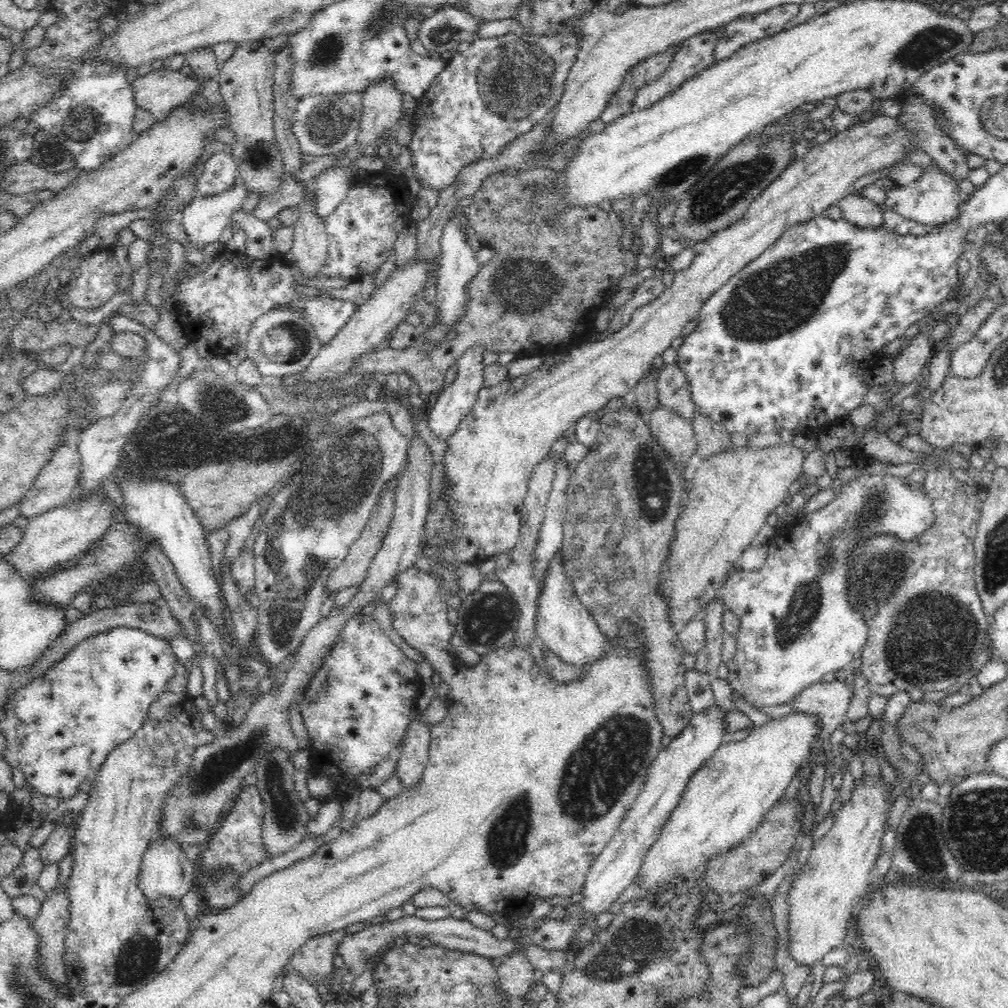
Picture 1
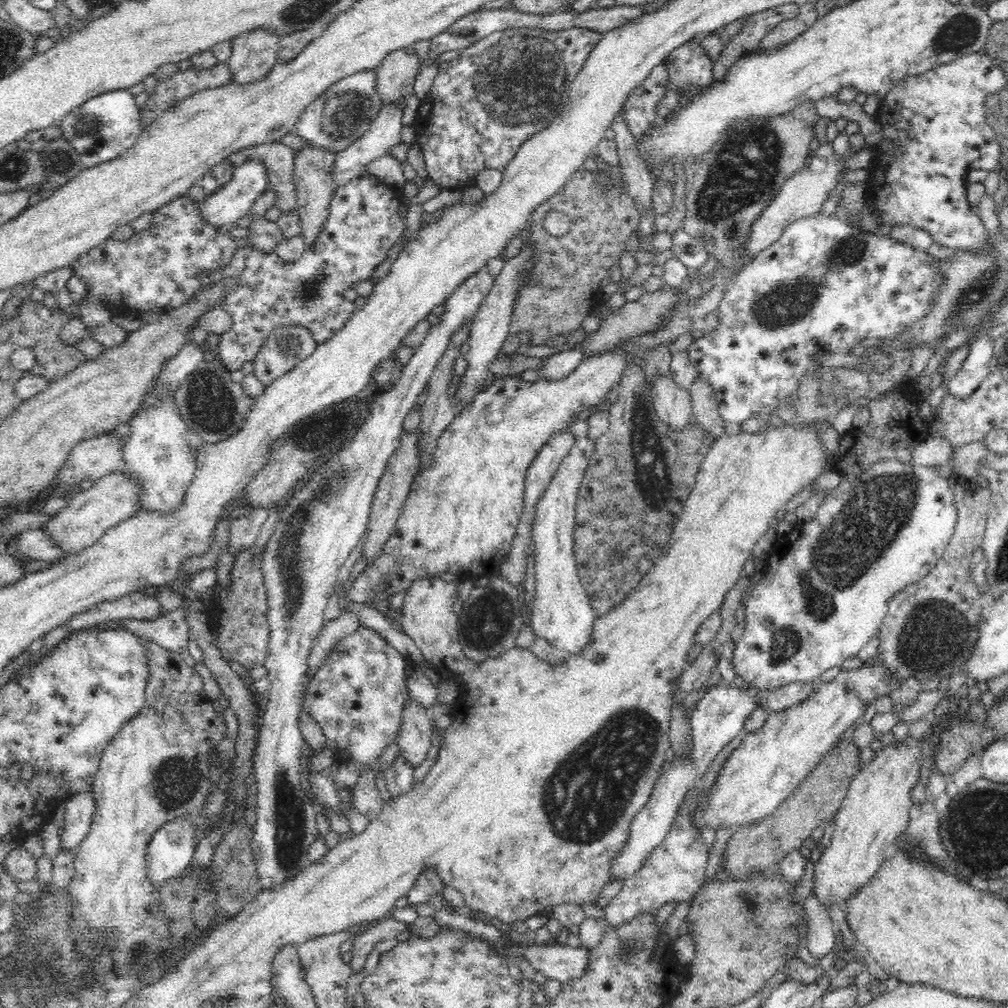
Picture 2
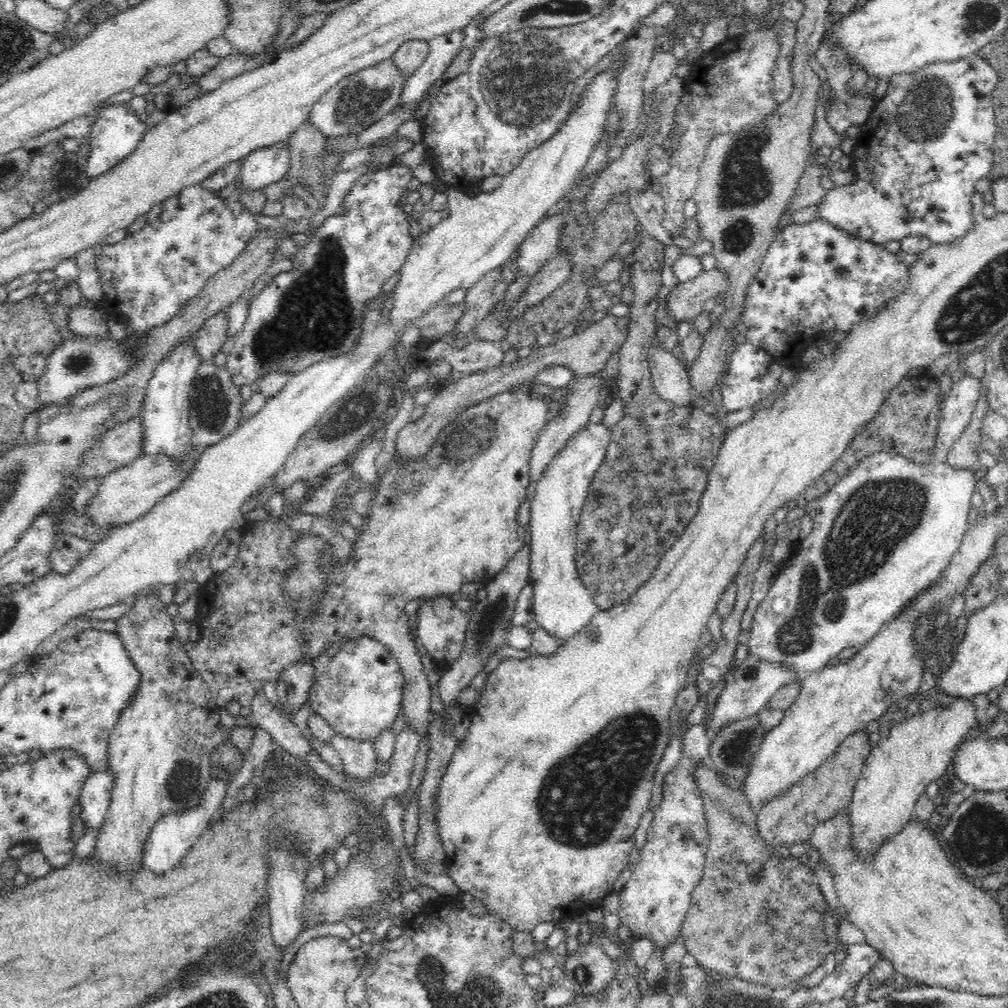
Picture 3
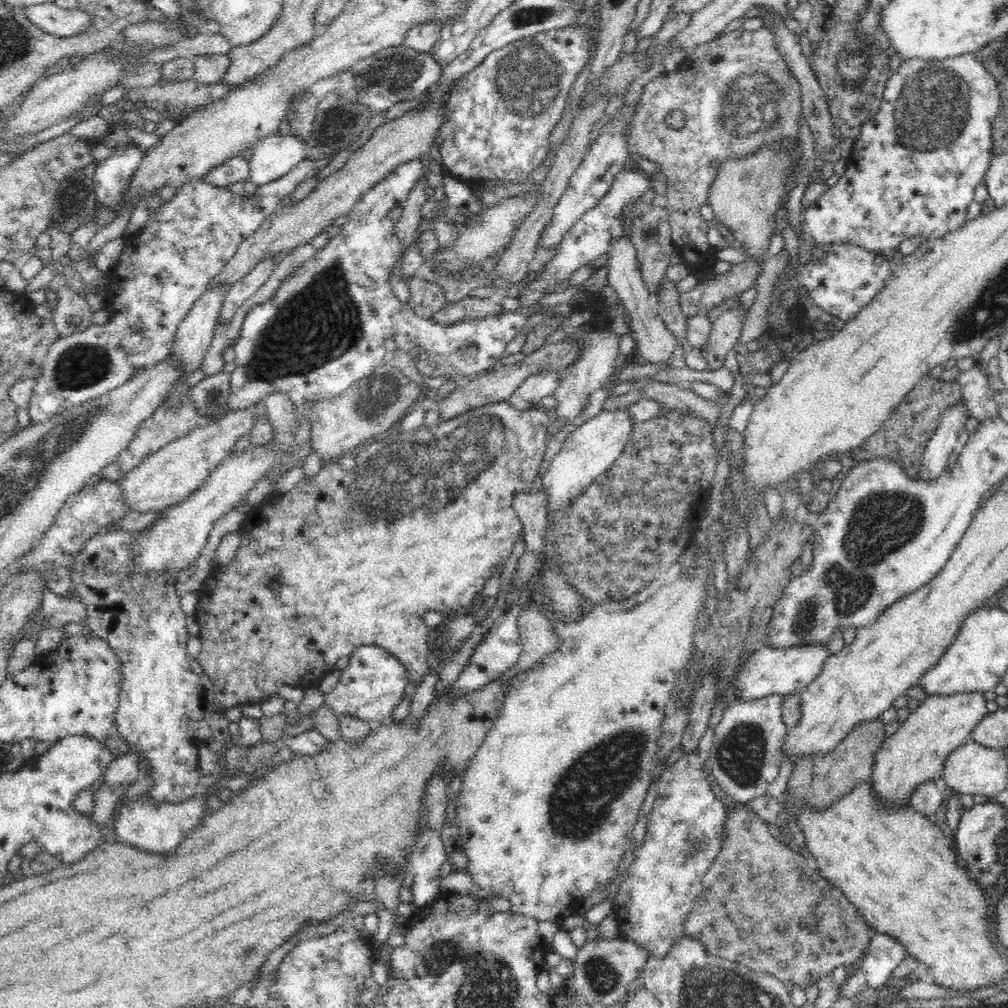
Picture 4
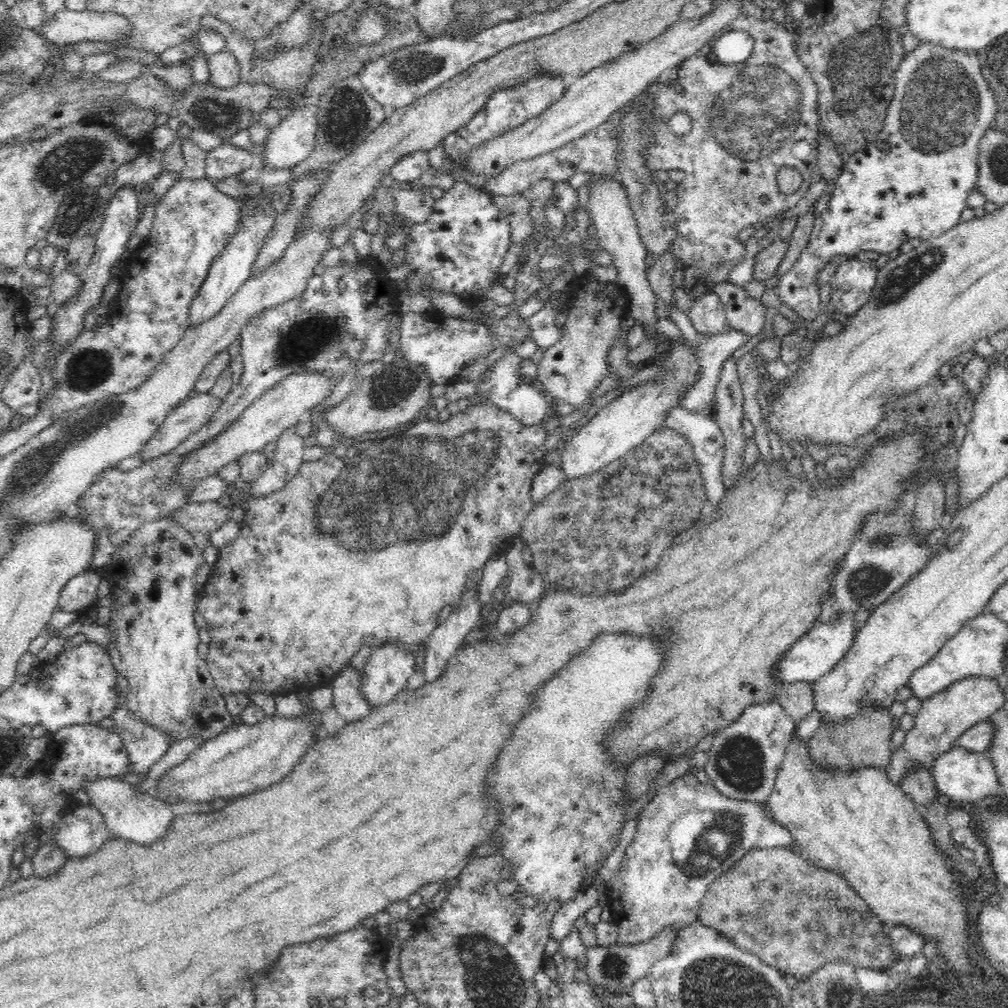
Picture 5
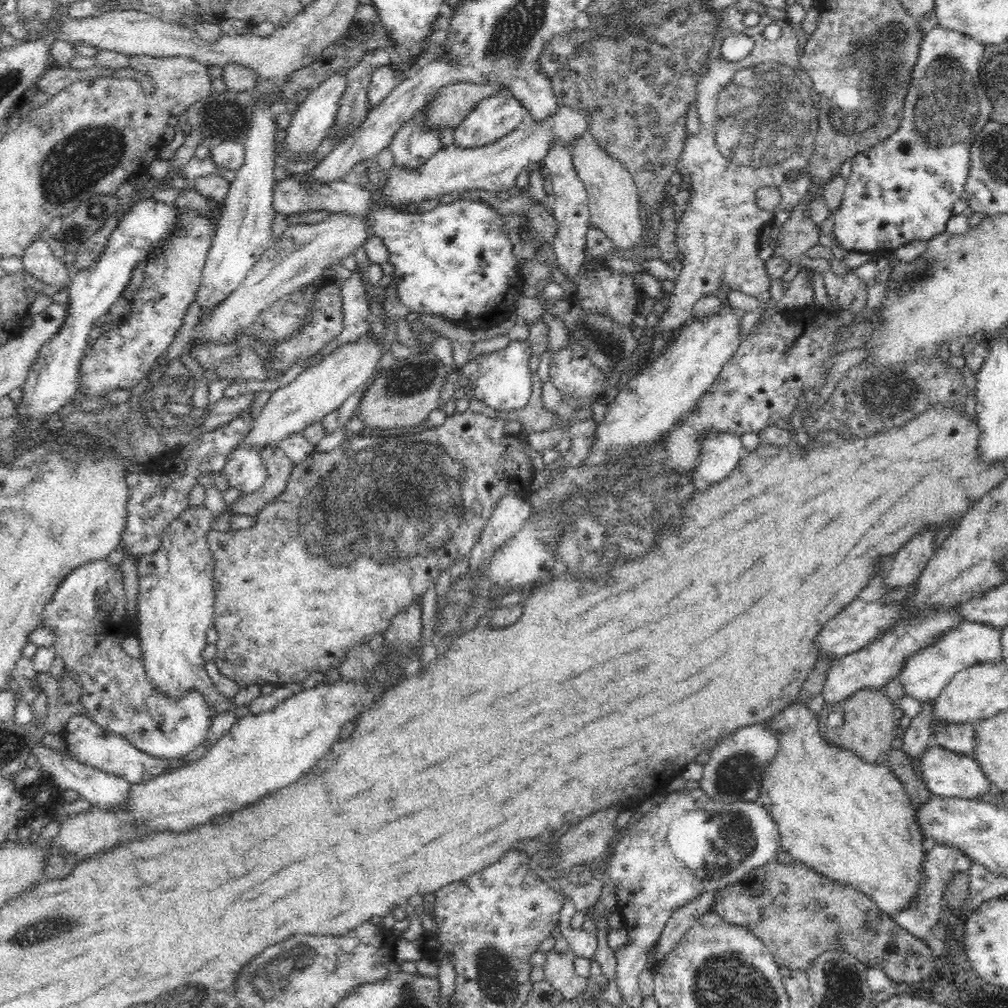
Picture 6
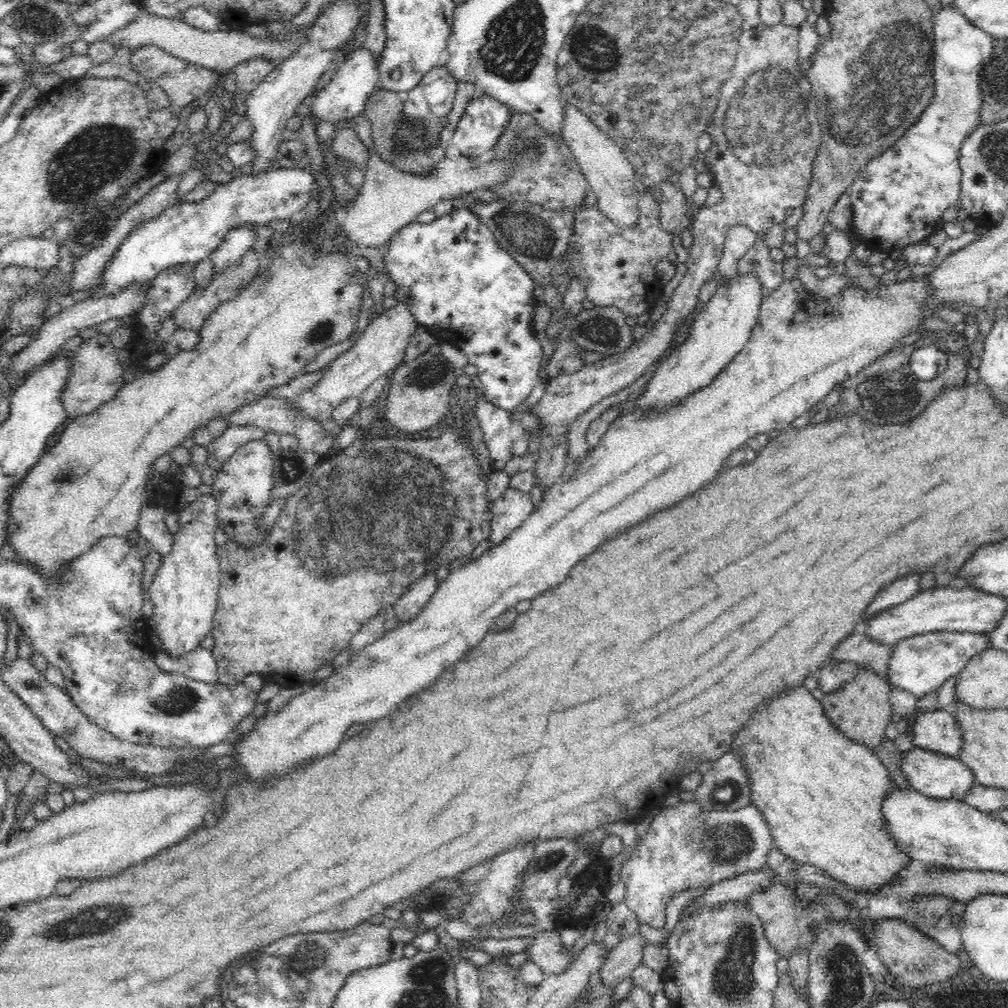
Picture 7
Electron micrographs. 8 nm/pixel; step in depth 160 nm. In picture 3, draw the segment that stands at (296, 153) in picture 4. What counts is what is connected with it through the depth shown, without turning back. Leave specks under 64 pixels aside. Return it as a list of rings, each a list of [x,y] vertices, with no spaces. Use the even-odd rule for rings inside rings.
[[[282,144],[253,150],[240,160],[237,186],[241,192],[262,191],[268,184],[274,184],[287,176],[289,162],[289,149]]]

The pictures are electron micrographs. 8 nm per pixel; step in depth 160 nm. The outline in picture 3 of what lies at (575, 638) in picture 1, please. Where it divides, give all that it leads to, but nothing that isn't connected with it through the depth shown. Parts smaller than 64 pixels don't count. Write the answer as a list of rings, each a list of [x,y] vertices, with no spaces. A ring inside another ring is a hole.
[[[588,423],[578,434],[574,434],[568,444],[552,458],[544,476],[537,481],[537,489],[531,502],[531,515],[527,527],[527,539],[530,541],[530,580],[533,589],[533,610],[536,614],[533,625],[544,629],[548,634],[562,641],[576,636],[600,611],[594,603],[593,596],[583,586],[576,565],[577,524],[589,493],[596,470],[606,454],[606,447],[611,437],[611,428],[605,424]]]

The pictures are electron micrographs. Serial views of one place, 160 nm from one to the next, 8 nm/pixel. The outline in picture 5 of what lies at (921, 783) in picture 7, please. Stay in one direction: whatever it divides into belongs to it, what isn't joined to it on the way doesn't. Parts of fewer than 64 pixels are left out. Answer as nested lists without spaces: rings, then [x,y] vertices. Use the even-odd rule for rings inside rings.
[[[954,746],[940,754],[931,766],[934,784],[943,800],[974,804],[986,796],[995,796],[999,791],[998,775],[987,753],[977,753],[964,747]]]

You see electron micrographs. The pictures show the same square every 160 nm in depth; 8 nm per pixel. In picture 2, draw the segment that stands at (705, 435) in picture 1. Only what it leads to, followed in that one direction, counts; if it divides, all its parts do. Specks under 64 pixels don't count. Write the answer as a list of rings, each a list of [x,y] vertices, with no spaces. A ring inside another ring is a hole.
[[[697,376],[690,386],[693,424],[697,424],[707,436],[717,439],[724,436],[725,420],[721,417],[711,384],[705,378]]]

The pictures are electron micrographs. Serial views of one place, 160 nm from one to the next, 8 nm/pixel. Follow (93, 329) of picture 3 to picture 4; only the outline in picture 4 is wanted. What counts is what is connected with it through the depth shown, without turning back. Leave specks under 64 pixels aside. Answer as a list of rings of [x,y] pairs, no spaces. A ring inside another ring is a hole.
[[[65,285],[56,296],[51,317],[60,337],[76,334],[93,325],[93,312],[83,293],[76,293]]]

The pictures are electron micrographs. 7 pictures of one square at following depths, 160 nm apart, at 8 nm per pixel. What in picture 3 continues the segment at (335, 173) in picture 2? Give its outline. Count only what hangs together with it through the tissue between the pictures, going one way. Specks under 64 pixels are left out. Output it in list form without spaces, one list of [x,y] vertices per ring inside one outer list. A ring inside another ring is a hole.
[[[454,30],[450,34],[438,36],[428,41],[428,57],[421,66],[408,78],[402,98],[398,102],[398,109],[403,107],[416,107],[425,98],[429,88],[444,76],[451,62],[464,48],[464,33],[462,30]]]

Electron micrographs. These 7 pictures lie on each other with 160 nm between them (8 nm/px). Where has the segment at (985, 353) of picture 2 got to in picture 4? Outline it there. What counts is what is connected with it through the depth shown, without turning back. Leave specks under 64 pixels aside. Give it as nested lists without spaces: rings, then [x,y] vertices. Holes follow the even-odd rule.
[[[964,400],[950,405],[941,412],[938,426],[926,443],[921,458],[922,466],[919,474],[922,479],[932,482],[947,471],[950,455],[958,442],[960,430],[965,429],[968,416],[969,412],[964,405]]]

